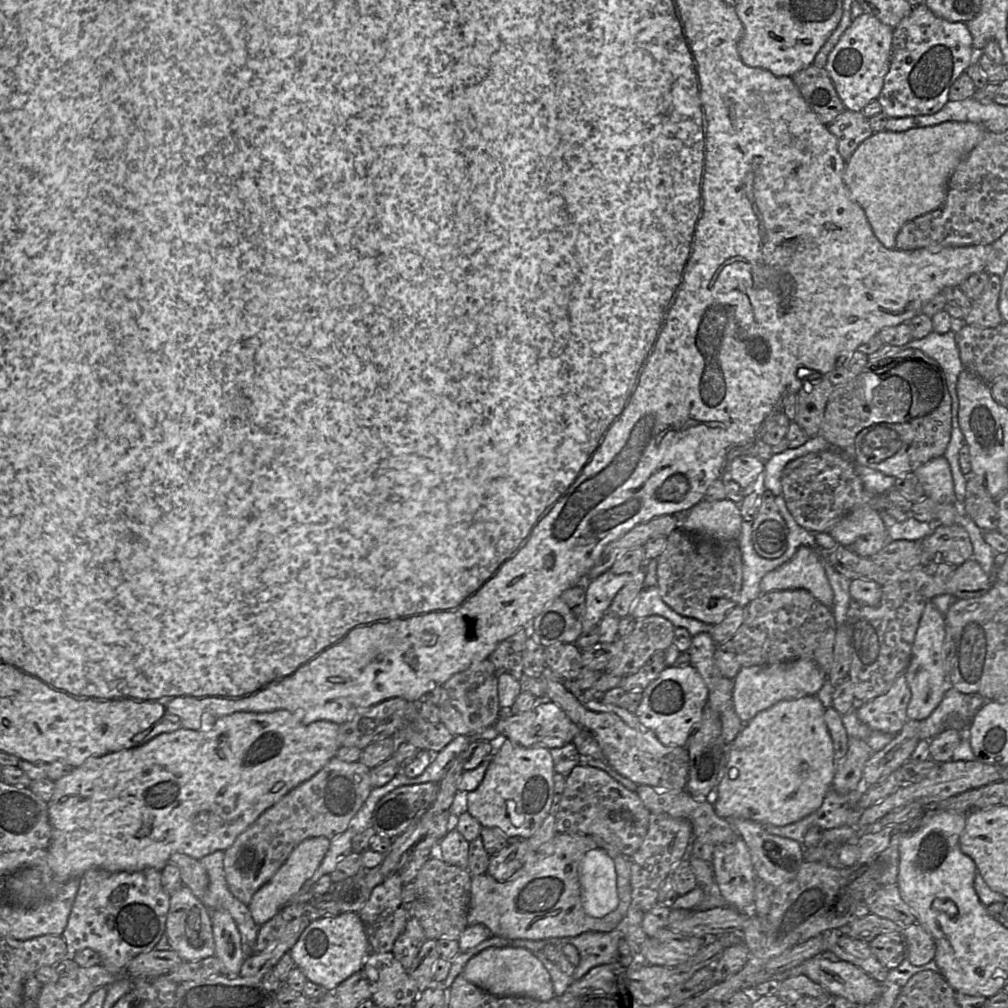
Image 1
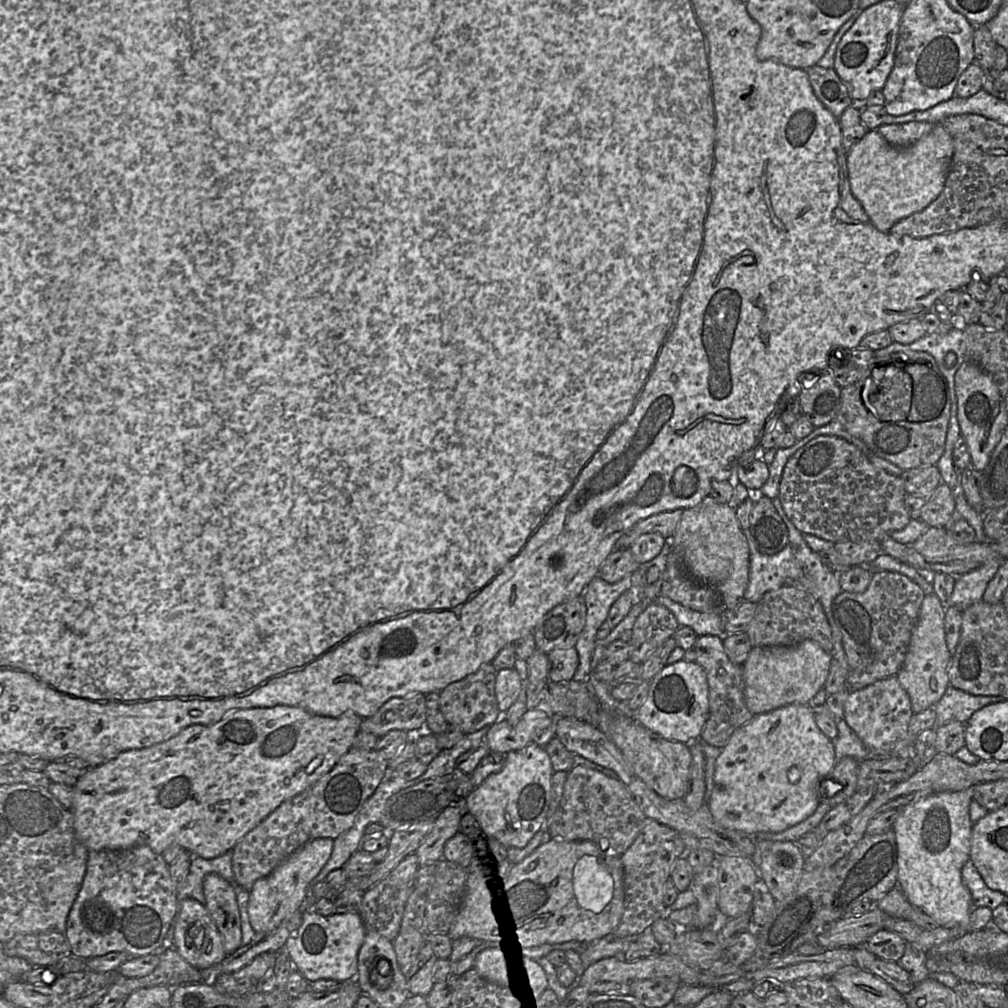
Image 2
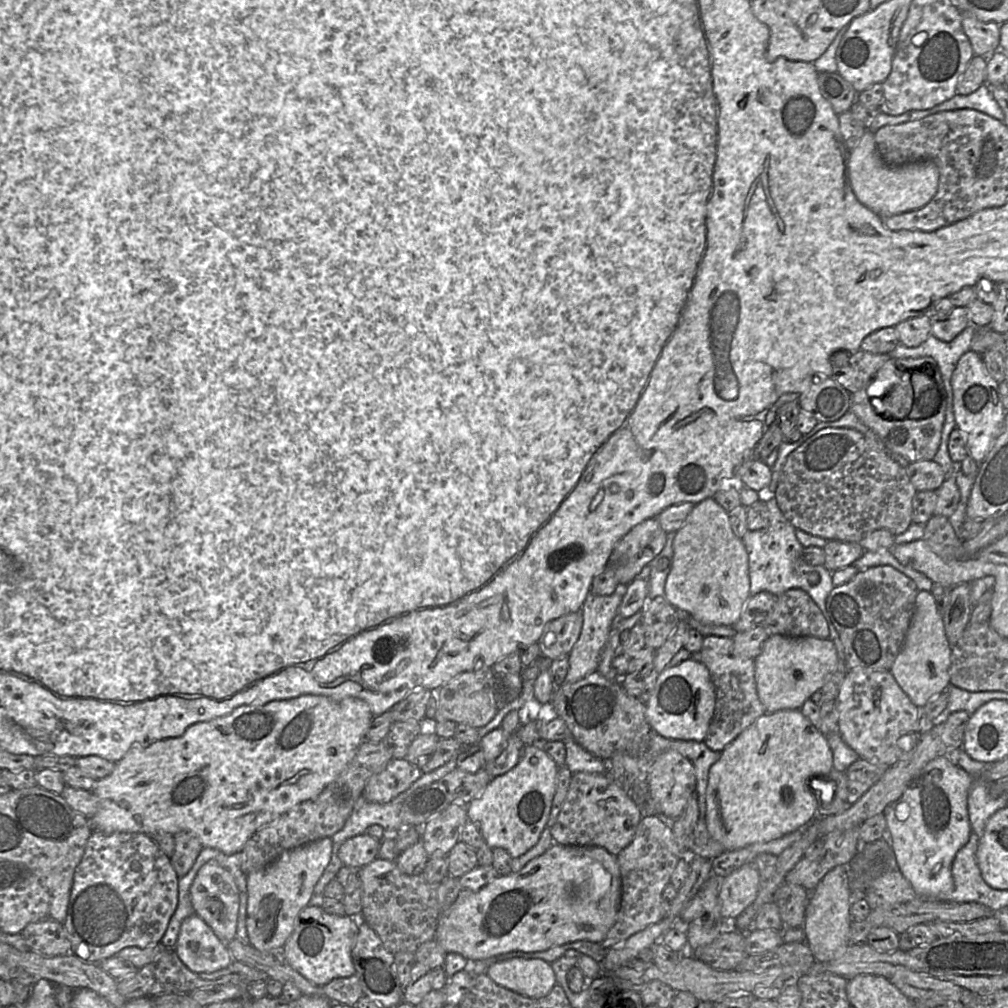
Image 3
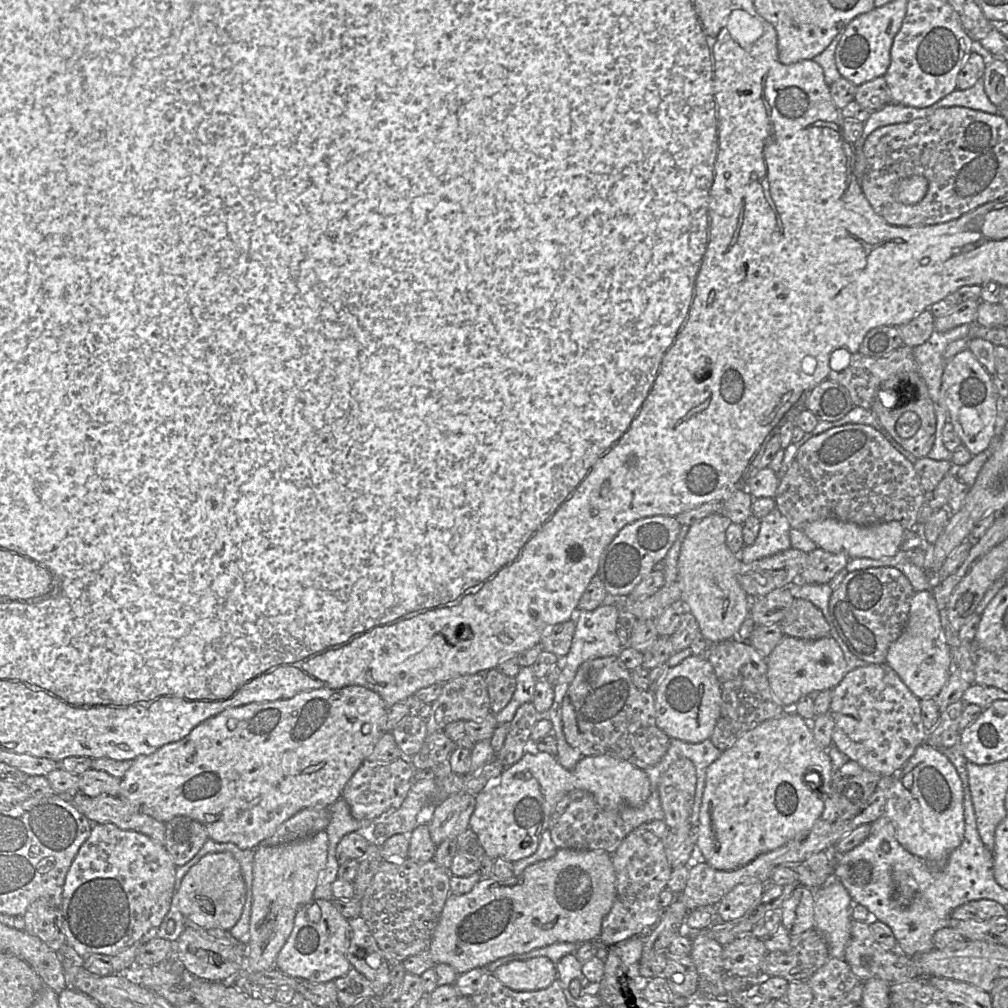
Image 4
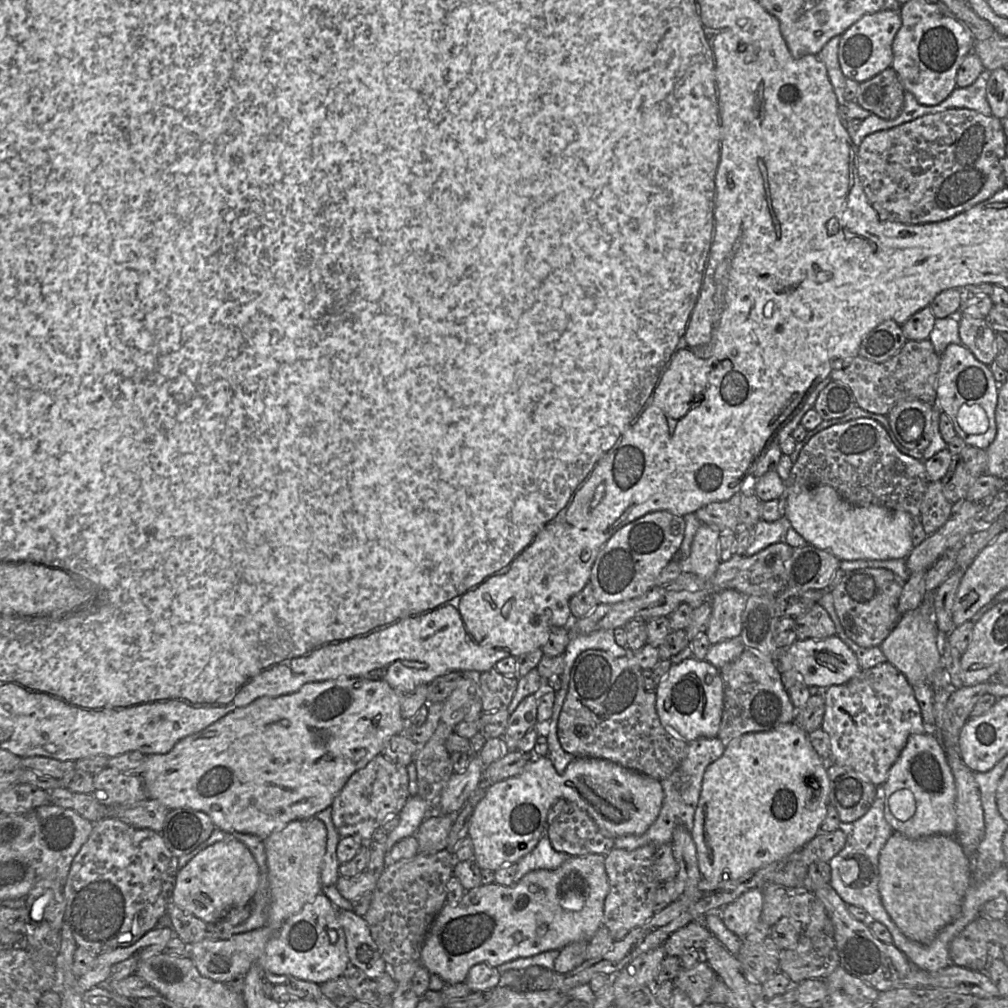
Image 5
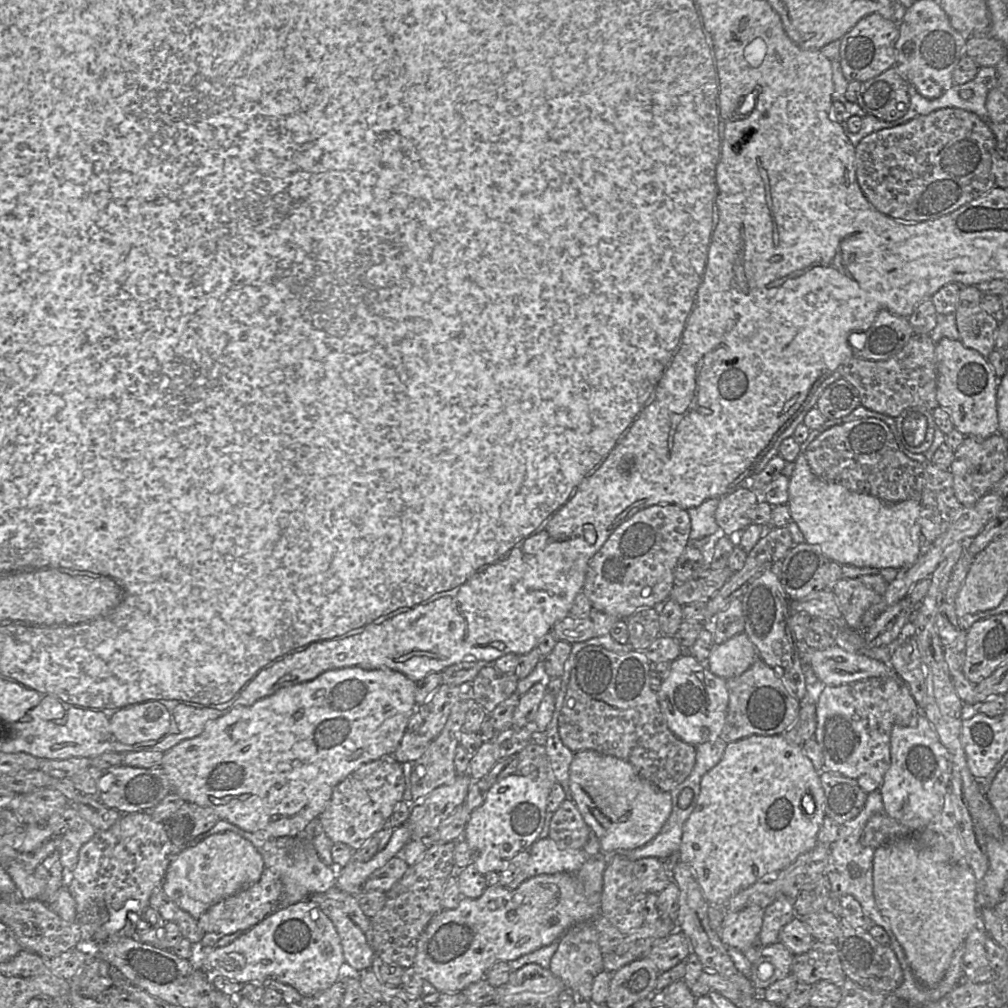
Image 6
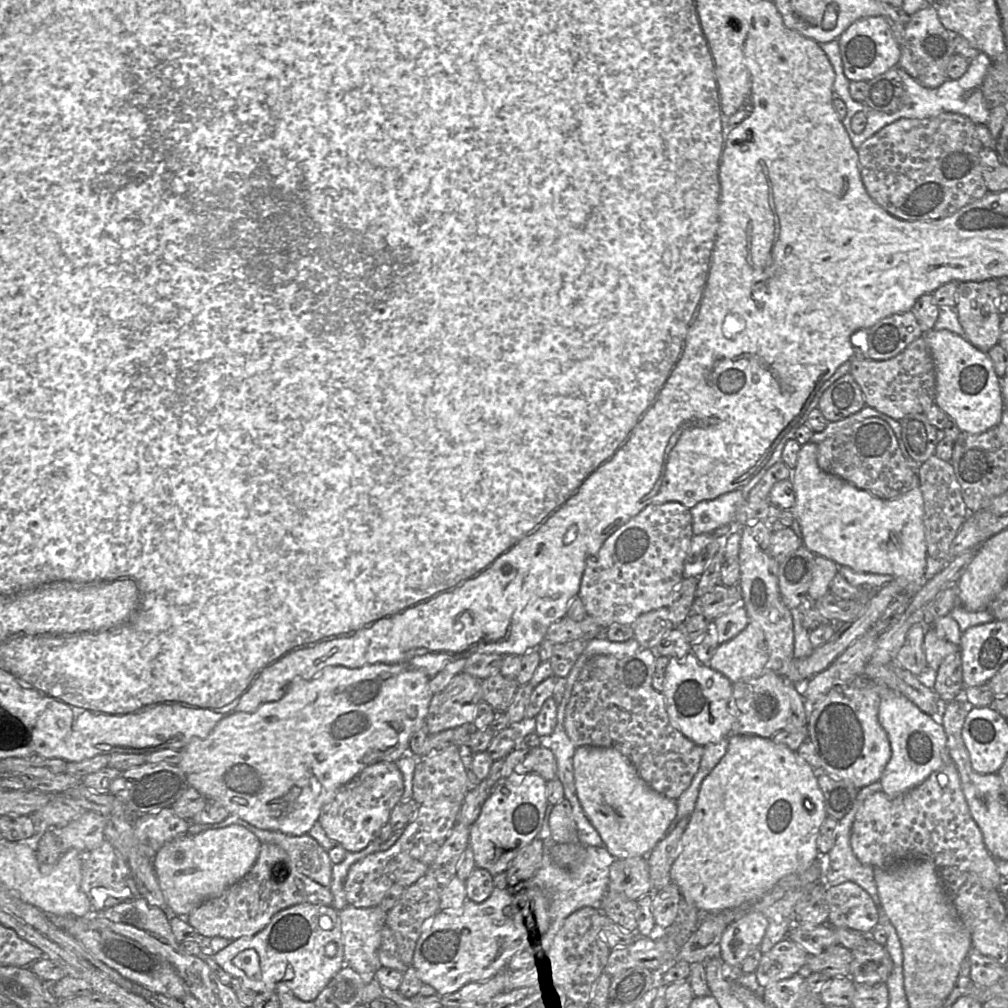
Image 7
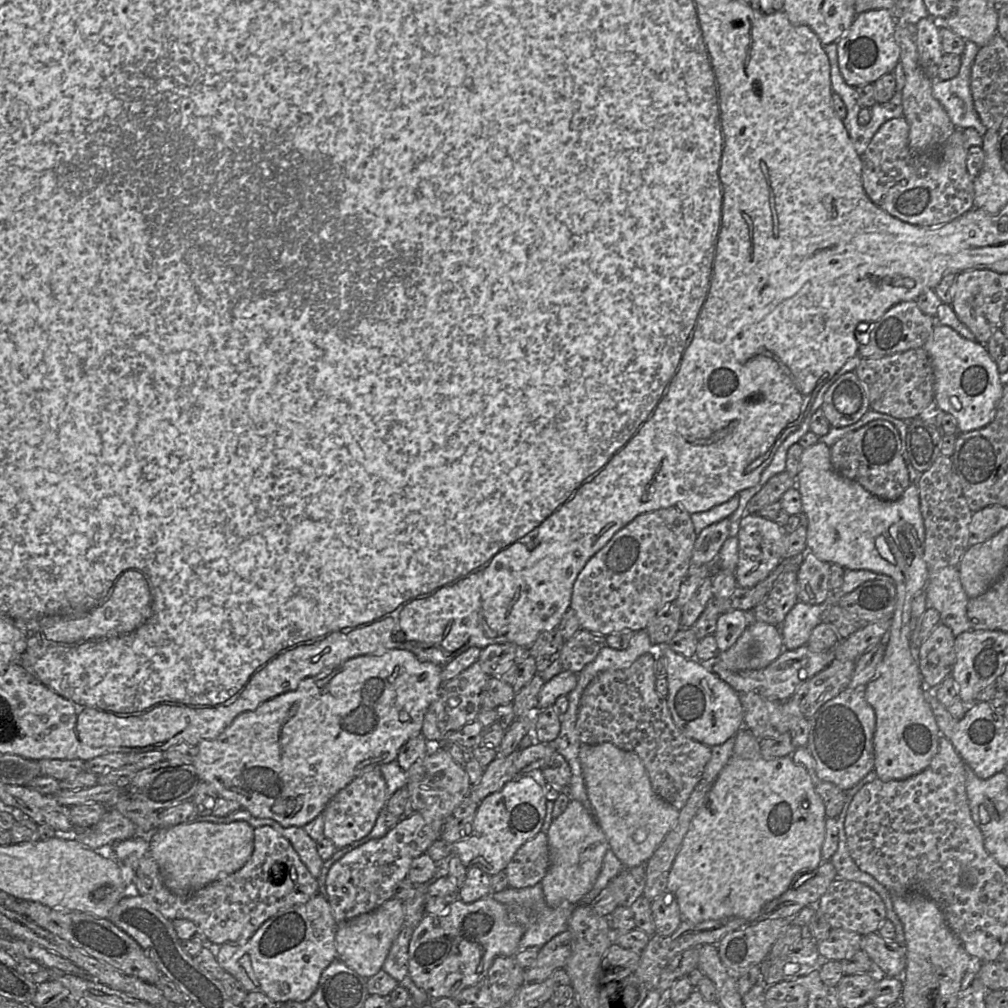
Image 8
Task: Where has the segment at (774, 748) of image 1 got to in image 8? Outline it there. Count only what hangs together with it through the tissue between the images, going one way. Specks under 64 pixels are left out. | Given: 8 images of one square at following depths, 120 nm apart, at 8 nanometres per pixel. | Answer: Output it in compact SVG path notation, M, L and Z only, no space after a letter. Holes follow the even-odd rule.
M742 727L736 733L736 741L735 741L732 755L731 755L730 759L728 760L728 762L726 763L726 765L720 771L718 777L716 778L716 780L714 781L714 783L712 784L711 788L710 788L710 790L708 791L707 795L705 796L703 804L701 805L701 807L698 809L696 815L694 816L694 818L690 824L690 828L683 839L680 850L676 855L676 858L672 864L672 867L671 867L671 870L669 873L666 890L675 895L677 902L678 902L678 905L679 905L681 920L689 921L691 923L700 923L700 922L707 921L707 920L717 920L717 919L723 919L723 918L729 918L729 917L739 917L739 918L746 919L748 922L760 922L760 921L755 921L755 920L759 917L762 909L764 908L764 906L766 904L768 904L769 902L778 898L784 892L786 892L793 885L793 883L798 881L797 879L800 879L802 874L811 873L813 870L818 868L818 866L822 863L823 858L822 858L821 851L822 851L822 846L823 846L823 842L825 839L825 820L826 820L826 813L825 813L825 806L824 806L823 800L819 796L819 794L816 792L816 787L813 783L812 777L811 777L810 773L808 772L808 770L806 768L804 768L803 766L796 765L793 762L791 755L780 757L780 758L774 758L774 759L765 759L761 755L760 740L754 736L754 734L752 733L751 730L749 730L746 727Z

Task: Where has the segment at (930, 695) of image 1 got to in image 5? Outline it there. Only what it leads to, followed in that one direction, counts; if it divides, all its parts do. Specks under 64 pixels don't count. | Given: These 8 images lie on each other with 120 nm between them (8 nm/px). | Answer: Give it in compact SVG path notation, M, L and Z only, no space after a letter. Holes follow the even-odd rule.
M925 598L918 608L901 616L899 623L882 642L880 648L887 662L902 672L912 687L923 684L930 684L931 686L931 674L942 668L943 665L942 637L946 636L939 632L937 628L934 606L931 603L927 605Z

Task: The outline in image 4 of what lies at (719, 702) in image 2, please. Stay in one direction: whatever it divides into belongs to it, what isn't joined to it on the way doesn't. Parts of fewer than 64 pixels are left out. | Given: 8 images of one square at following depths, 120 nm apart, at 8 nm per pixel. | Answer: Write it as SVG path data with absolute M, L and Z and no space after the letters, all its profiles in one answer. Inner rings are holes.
M727 639L712 643L707 660L714 668L721 689L720 716L709 739L721 751L731 747L751 728L785 711L771 691L767 678L766 657L747 641Z

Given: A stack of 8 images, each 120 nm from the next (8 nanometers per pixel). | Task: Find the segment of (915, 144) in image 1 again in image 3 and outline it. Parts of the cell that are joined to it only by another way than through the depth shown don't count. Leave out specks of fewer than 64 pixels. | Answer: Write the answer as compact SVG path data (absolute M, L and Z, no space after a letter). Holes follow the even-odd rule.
M866 129L848 156L848 181L858 201L881 218L925 206L938 189L937 165L932 161L923 160L898 167L887 166L878 154L874 134L875 132Z

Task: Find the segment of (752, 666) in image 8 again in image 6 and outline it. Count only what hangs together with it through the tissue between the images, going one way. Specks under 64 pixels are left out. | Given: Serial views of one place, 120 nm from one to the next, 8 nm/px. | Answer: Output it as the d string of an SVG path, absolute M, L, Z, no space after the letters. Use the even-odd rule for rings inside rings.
M742 632L714 645L710 656L700 664L714 675L729 680L745 672L758 658L754 645Z

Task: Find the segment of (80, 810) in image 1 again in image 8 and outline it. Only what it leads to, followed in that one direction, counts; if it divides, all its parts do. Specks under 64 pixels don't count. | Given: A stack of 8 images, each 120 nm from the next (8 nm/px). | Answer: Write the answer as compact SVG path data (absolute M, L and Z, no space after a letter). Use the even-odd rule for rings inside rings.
M404 649L351 658L339 666L303 681L295 691L275 697L255 710L244 712L236 717L215 739L203 740L197 745L199 751L193 766L200 780L212 784L219 797L237 801L254 817L273 819L285 828L293 826L303 828L323 813L328 803L339 791L362 774L396 761L400 748L411 738L420 734L425 713L436 699L443 684L442 668L432 662L419 659L412 652Z

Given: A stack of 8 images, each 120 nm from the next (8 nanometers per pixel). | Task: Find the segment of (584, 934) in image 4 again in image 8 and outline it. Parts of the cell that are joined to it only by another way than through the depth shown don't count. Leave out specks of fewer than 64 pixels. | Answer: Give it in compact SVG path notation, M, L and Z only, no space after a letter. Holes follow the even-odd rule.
M492 895L473 903L464 903L459 899L442 915L426 914L414 929L408 949L408 975L430 1000L443 997L454 999L463 989L478 983L496 957L514 957L523 934L524 928L509 918L506 907Z

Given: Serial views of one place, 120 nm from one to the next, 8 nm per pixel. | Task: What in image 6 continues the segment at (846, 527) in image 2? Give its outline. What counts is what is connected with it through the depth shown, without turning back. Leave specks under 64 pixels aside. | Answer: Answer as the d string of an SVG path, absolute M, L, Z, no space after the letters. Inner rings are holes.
M861 418L832 426L816 437L804 454L812 472L824 481L843 485L853 492L871 495L885 502L915 500L921 503L924 465L899 450L889 426L878 418Z

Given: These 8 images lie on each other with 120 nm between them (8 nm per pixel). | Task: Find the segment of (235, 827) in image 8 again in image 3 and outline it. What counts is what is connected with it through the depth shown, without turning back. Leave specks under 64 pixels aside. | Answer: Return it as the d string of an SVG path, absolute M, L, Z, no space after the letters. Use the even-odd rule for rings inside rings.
M209 860L198 871L190 888L195 914L213 930L221 942L227 944L236 938L239 914L239 890L232 874L216 860Z

